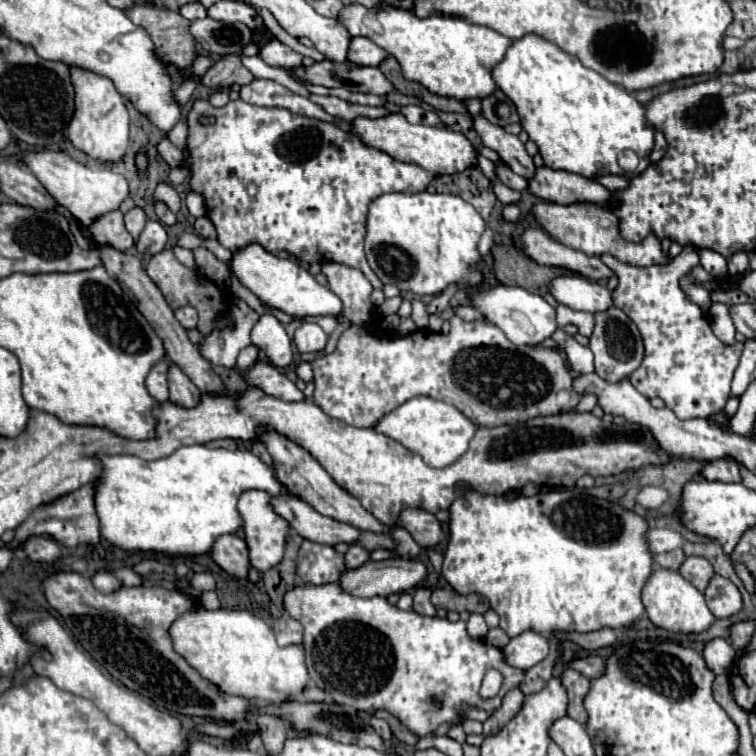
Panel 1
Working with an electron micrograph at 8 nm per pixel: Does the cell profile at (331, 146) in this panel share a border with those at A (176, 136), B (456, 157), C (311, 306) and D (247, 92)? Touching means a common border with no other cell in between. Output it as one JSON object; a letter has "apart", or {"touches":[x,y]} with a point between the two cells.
{"A":{"touches":[187,134]},"B":{"touches":[390,154]},"C":{"touches":[260,246]},"D":{"touches":[288,110]}}

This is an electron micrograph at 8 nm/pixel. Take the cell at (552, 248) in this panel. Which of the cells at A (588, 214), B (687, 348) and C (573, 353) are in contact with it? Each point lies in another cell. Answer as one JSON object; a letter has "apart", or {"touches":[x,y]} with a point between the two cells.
{"A":{"touches":[566,245]},"B":{"touches":[607,266]},"C":"apart"}

